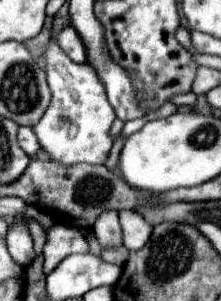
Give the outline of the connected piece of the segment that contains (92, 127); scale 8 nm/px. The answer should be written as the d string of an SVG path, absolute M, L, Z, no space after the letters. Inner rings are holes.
M55 17L51 39L45 49L45 73L47 83L51 89L51 103L45 109L39 123L31 129L39 139L41 149L49 155L51 161L59 165L75 165L75 163L89 163L101 165L107 161L111 151L111 125L115 121L115 111L107 101L105 85L99 79L97 71L91 65L73 63L57 45L57 35L69 25L69 17Z

